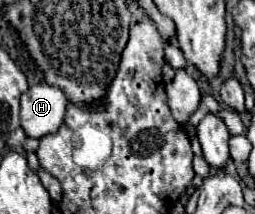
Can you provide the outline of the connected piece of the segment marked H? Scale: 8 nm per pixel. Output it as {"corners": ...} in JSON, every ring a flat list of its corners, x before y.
{"corners":[[36,83,20,97,20,125,28,137,44,137,58,131,66,113,66,95,62,89]]}

